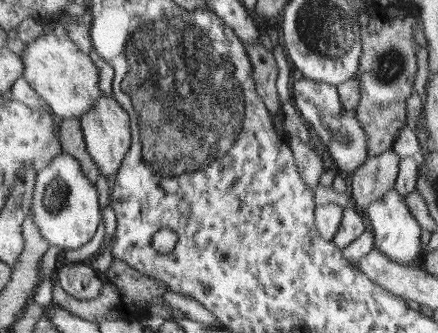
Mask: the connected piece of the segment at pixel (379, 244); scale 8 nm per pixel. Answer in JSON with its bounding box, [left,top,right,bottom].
[364,188,422,264]

